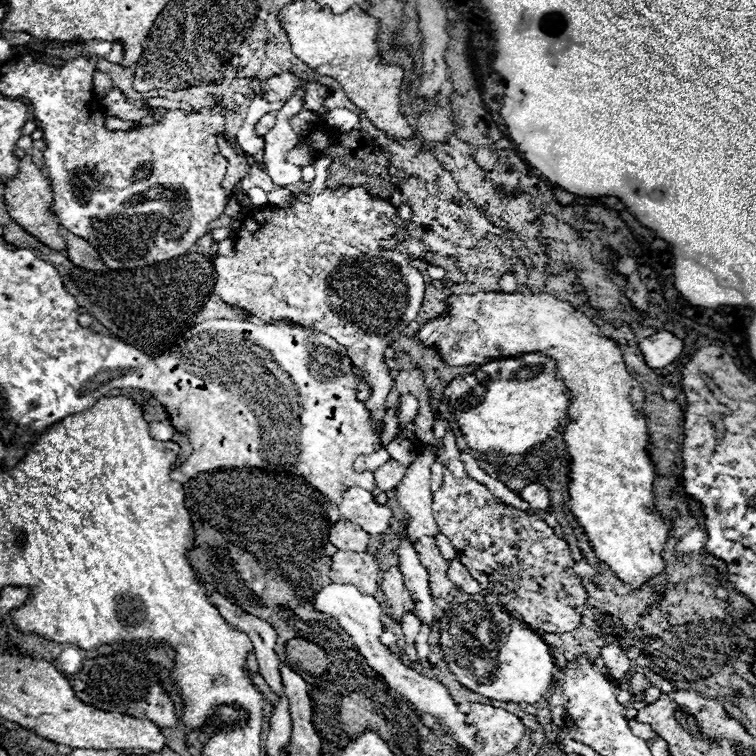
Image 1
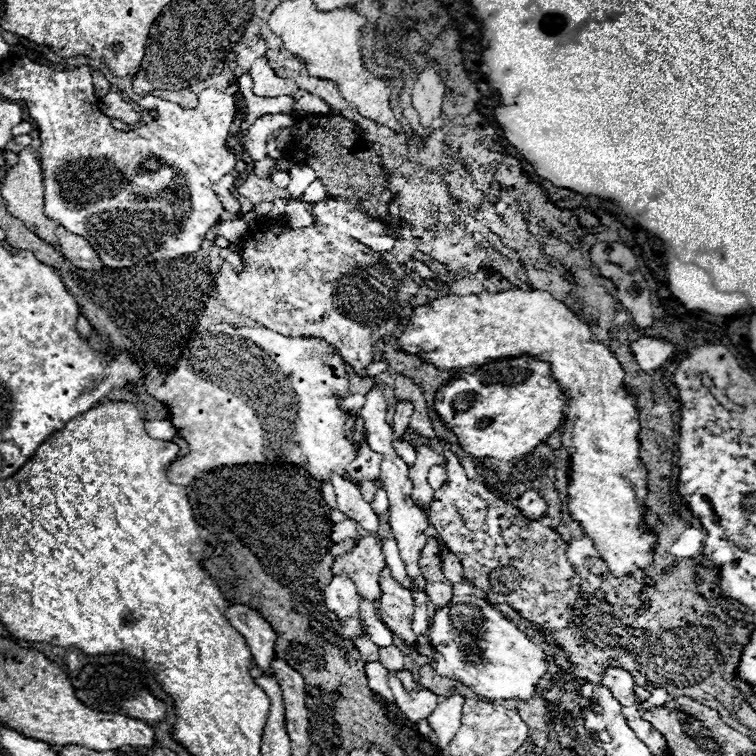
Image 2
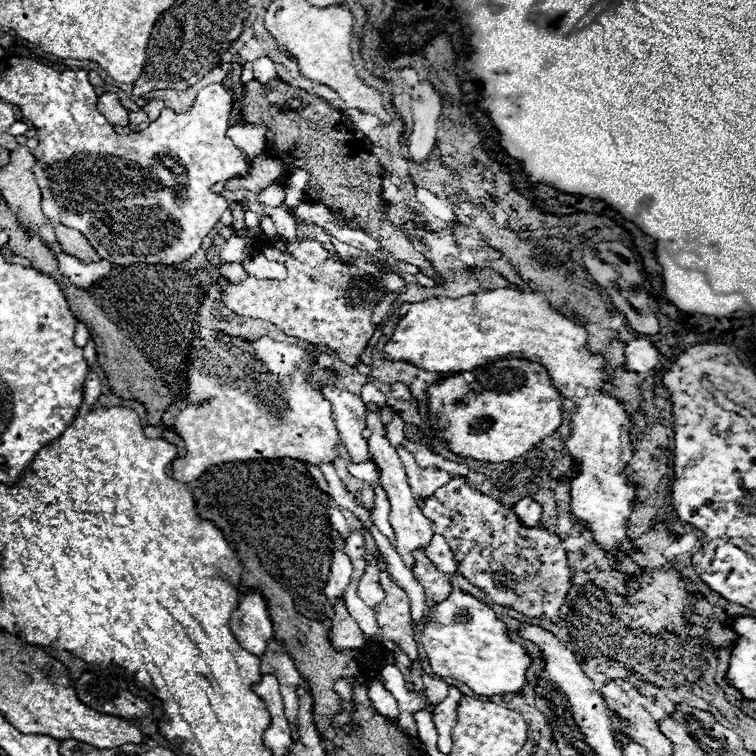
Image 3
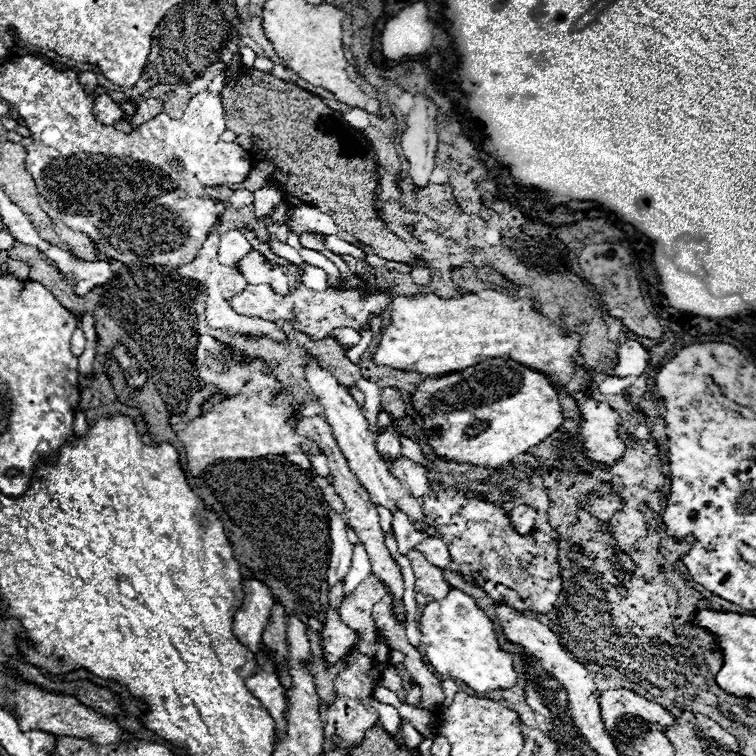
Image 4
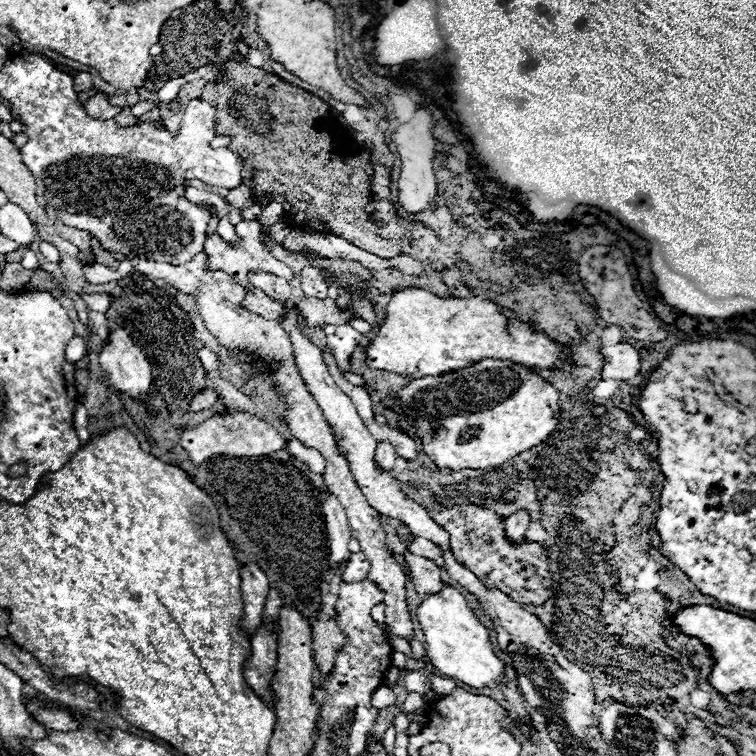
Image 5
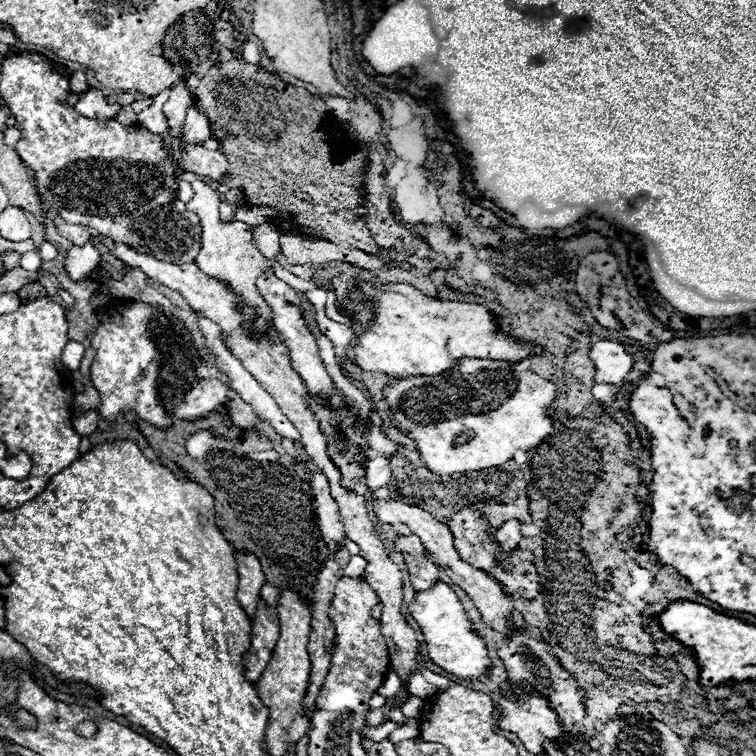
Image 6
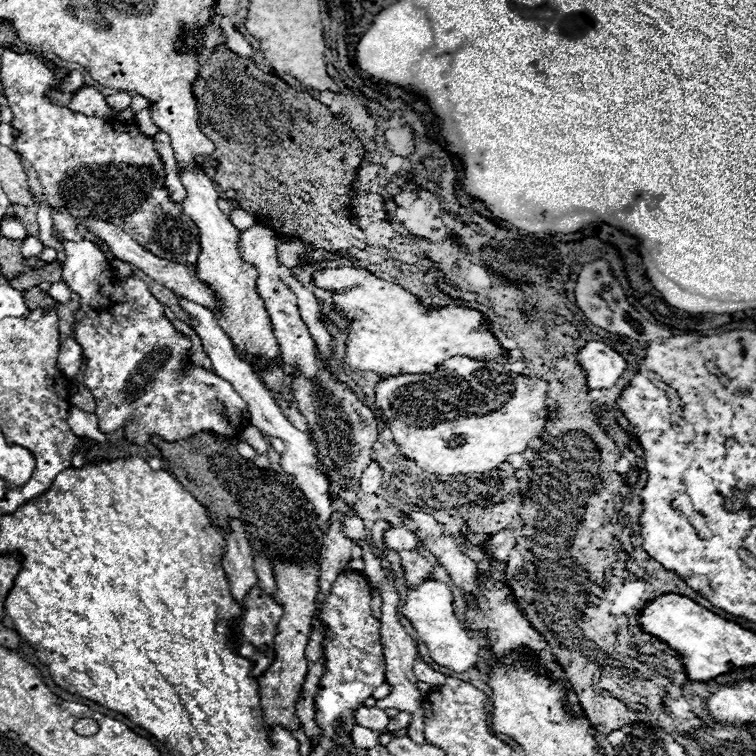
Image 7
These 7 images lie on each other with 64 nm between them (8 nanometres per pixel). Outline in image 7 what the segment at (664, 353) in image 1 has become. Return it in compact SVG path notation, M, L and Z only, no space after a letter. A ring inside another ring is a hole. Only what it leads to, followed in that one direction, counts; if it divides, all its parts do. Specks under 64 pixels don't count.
M586 342L578 350L578 362L586 372L588 390L610 388L626 370L626 360L602 342Z

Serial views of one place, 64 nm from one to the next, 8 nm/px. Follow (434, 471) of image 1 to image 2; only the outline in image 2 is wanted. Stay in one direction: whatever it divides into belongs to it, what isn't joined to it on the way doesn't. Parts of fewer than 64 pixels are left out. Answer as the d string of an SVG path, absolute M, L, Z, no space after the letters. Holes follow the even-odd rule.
M440 465L432 466L429 470L427 480L432 489L439 489L444 484L444 480L446 480L446 468L442 468Z

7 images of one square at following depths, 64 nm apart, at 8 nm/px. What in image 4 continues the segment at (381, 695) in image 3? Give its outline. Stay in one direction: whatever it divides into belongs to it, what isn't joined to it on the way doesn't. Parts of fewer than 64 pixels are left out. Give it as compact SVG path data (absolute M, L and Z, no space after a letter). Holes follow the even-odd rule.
M370 696L370 702L372 702L372 706L376 706L376 710L378 710L378 714L380 714L380 724L384 726L384 730L386 730L390 736L394 736L396 730L398 730L398 724L400 724L400 714L398 714L398 710L396 710L394 706L376 702L374 696Z

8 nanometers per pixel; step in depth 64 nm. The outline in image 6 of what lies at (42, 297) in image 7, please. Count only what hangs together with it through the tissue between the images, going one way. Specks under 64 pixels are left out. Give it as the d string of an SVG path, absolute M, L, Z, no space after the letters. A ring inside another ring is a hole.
M32 282L32 284L24 286L22 290L18 292L18 294L20 294L20 298L24 302L29 302L39 297L44 297L44 296L48 297L48 294L44 286L42 286L40 282Z

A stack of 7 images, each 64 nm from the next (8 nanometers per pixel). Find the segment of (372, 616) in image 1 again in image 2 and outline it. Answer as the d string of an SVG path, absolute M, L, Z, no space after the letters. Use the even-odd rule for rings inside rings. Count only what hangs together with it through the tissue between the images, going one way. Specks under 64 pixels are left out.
M350 574L332 576L330 584L324 588L324 604L332 610L340 620L346 616L354 616L358 620L358 602L364 600L352 582ZM366 634L364 638L360 638L360 640L356 640L354 646L360 650L360 654L364 656L366 662L378 662L378 650L380 650L380 648L370 640L368 634ZM398 670L398 674L396 674L398 678L400 678L400 682L404 684L404 688L406 690L418 690L418 688L424 688L422 684L418 684L416 682L416 678L410 674L410 672L406 672L406 670Z

